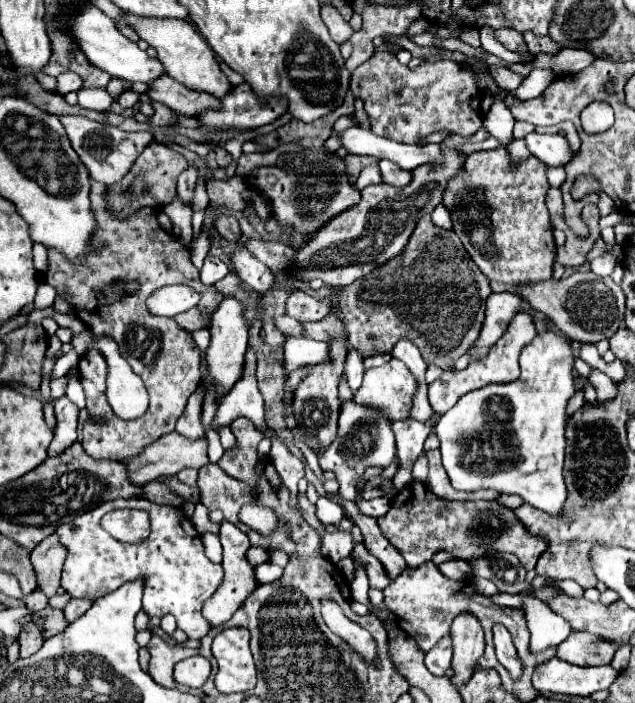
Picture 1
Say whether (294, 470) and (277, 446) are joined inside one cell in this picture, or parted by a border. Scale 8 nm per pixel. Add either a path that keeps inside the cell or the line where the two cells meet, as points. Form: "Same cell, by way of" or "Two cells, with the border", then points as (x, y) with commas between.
Same cell, by way of (284, 458)

